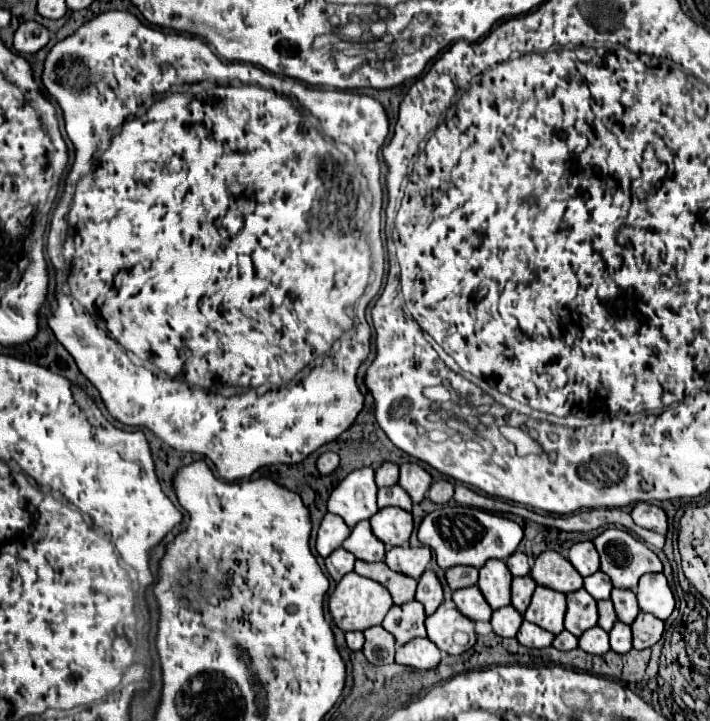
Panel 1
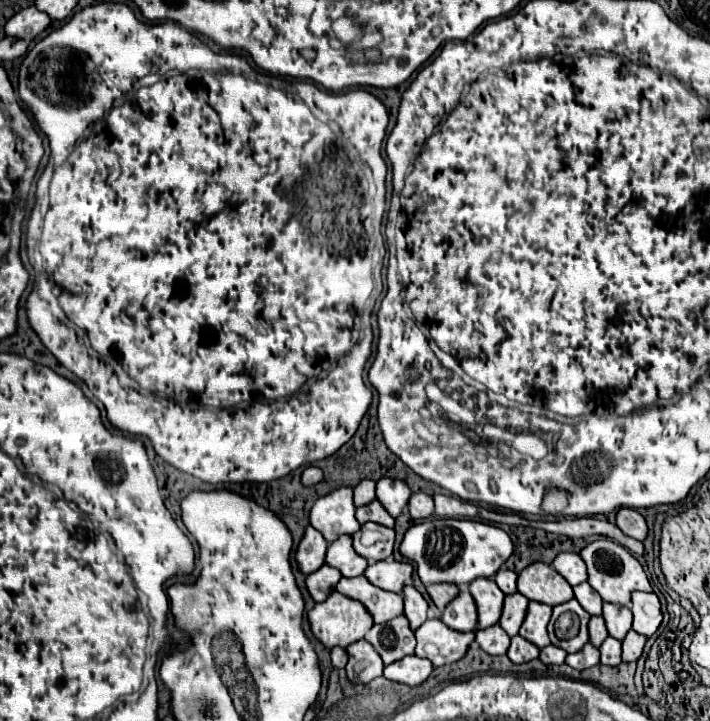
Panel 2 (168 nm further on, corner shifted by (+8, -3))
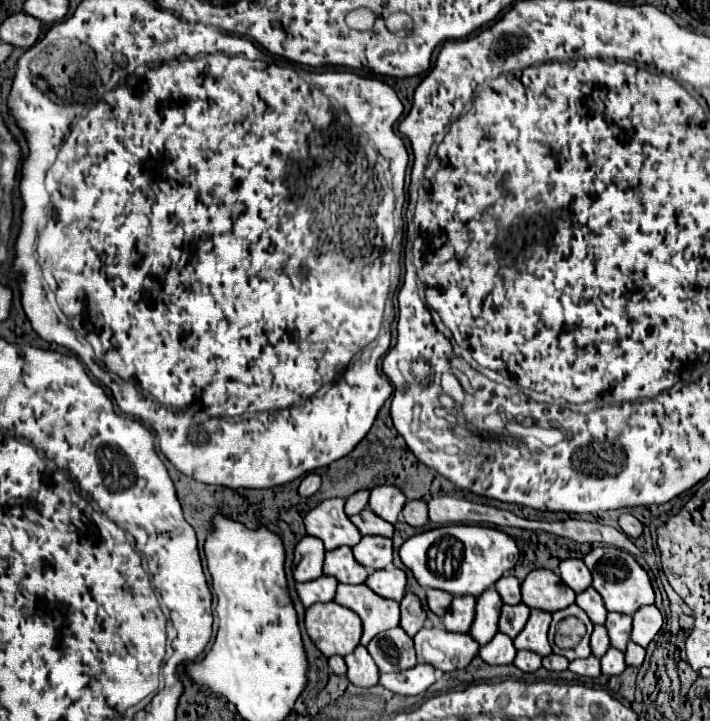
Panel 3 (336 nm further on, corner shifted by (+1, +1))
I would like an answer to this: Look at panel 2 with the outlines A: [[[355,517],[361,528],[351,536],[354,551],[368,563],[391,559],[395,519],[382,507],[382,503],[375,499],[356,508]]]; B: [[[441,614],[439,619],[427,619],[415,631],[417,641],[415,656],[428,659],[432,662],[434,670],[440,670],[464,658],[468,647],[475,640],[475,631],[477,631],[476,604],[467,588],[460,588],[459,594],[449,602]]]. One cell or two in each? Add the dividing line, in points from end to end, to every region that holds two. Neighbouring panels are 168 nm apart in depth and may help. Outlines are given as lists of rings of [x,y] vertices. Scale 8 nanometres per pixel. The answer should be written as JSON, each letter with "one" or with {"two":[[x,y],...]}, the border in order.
{"A":{"two":[[361,525],[367,521],[374,521],[392,528]]},"B":{"two":[[438,619],[458,631],[474,632]]}}

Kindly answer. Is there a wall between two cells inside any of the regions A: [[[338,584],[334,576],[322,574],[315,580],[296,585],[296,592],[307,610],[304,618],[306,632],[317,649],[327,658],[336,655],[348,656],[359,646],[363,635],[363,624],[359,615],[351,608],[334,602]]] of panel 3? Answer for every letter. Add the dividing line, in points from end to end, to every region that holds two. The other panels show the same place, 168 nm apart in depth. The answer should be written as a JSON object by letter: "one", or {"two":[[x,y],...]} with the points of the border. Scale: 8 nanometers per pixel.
{"A":{"two":[[333,600],[313,603],[306,609]]}}

